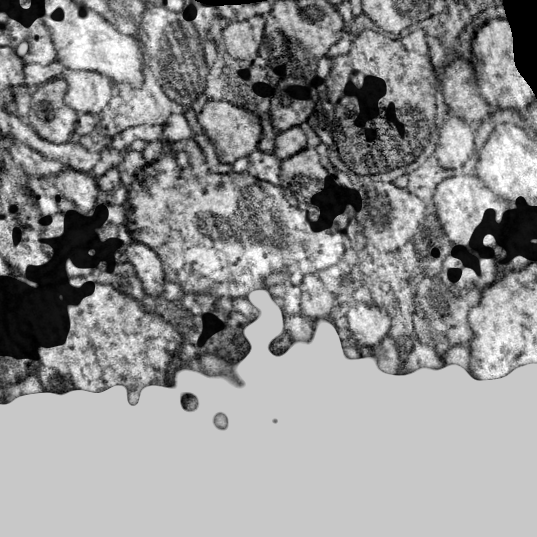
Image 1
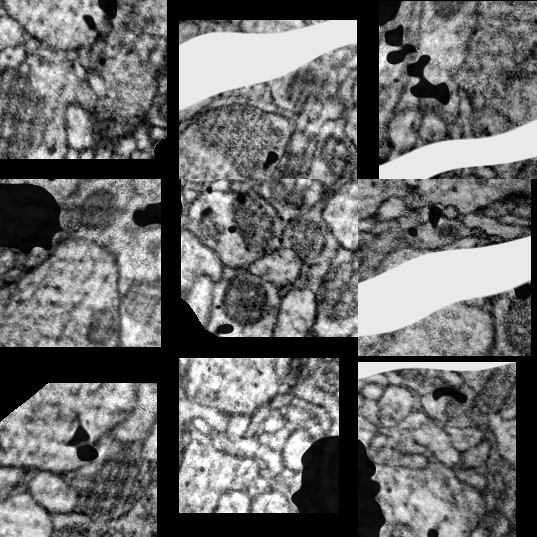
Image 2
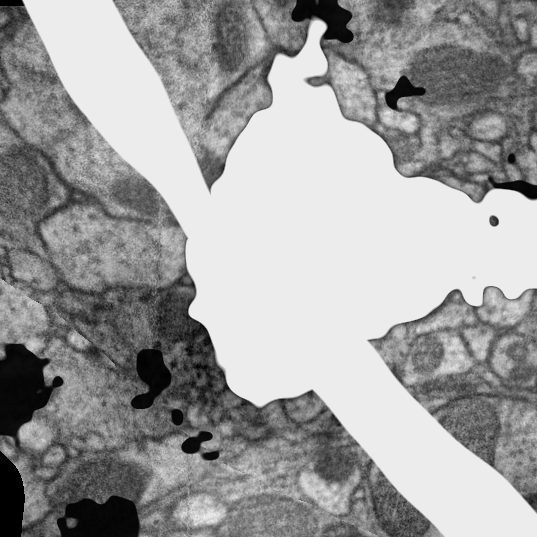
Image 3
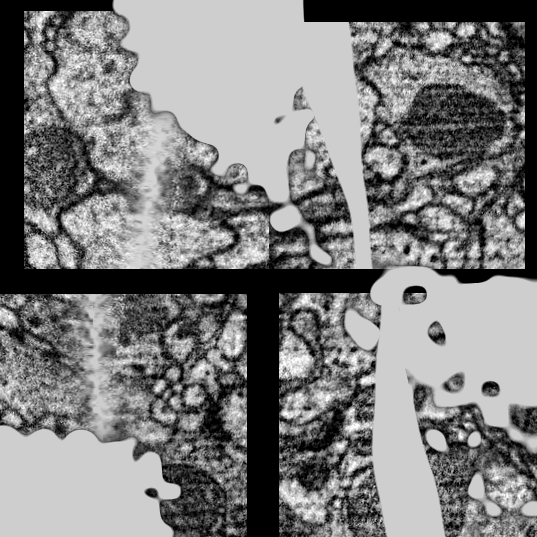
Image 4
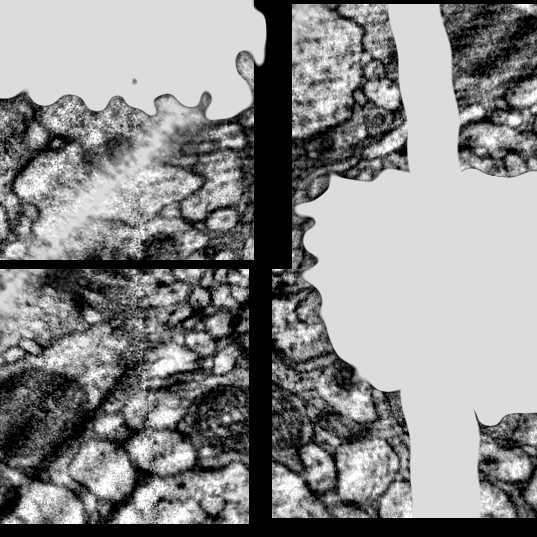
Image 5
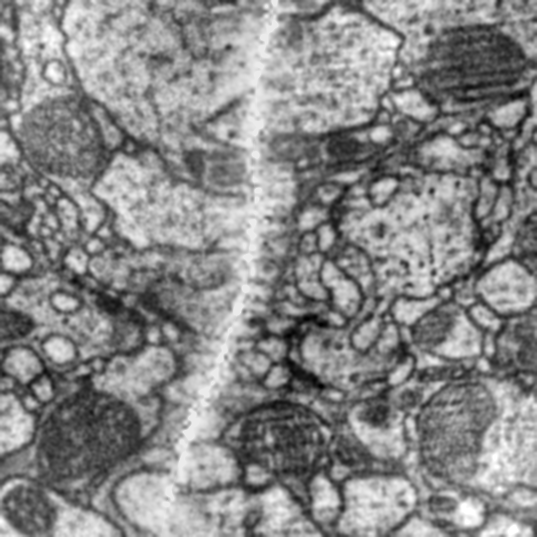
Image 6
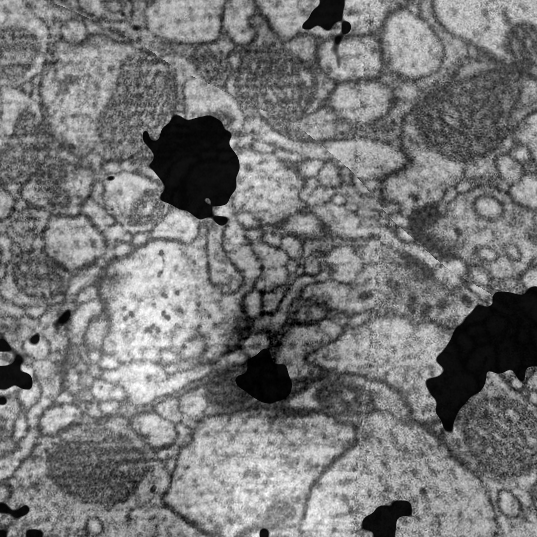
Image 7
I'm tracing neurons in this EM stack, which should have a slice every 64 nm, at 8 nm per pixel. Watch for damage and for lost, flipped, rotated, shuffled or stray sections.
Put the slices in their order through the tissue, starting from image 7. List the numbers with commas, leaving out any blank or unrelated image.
7, 6, 5, 4, 3, 2, 1

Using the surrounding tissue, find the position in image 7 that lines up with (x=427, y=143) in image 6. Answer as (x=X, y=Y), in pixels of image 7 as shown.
(x=146, y=392)

